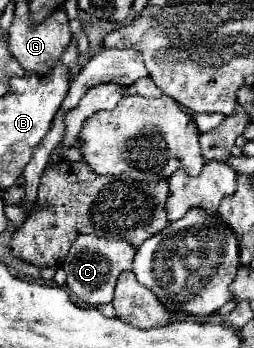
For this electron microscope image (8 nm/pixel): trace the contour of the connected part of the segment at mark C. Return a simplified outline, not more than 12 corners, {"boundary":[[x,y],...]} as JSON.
{"boundary":[[81,234],[65,256],[79,302],[113,300],[135,248],[125,238]]}

